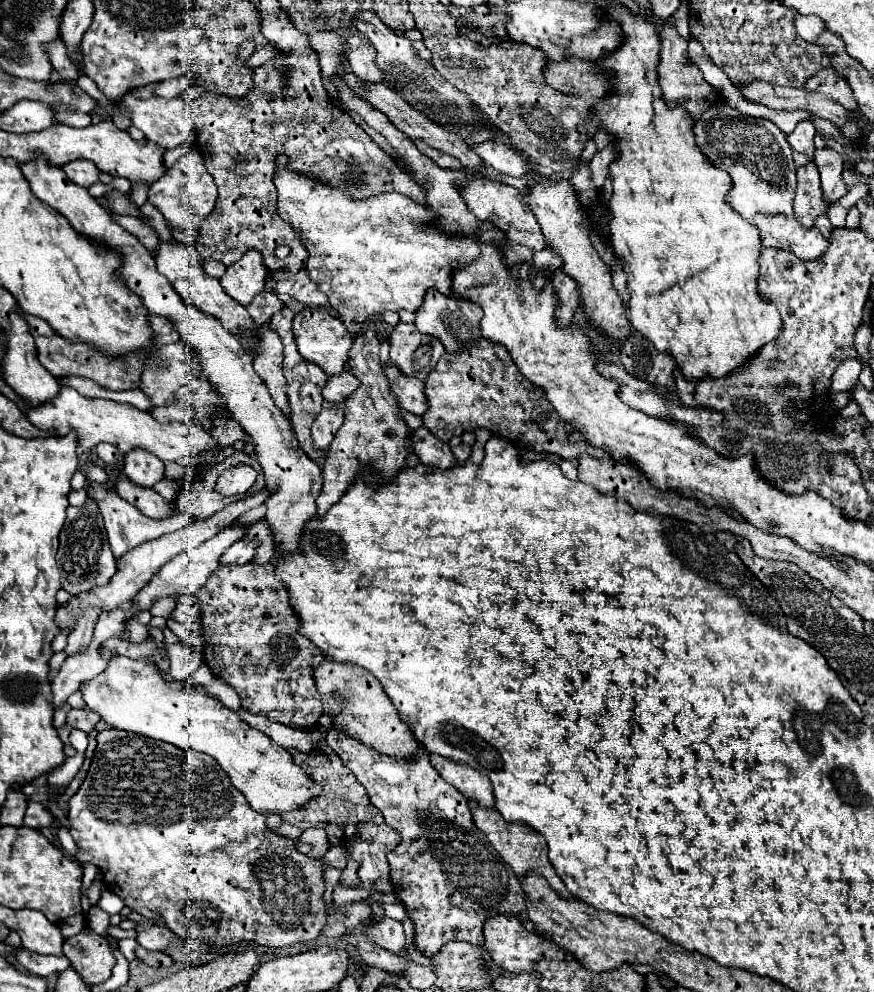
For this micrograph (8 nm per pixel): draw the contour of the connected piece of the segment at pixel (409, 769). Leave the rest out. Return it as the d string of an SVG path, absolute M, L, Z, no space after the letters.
M330 728L326 742L342 758L344 766L354 772L356 780L360 780L360 784L368 790L370 802L384 814L386 824L402 836L402 842L388 854L390 882L414 922L414 948L420 954L432 956L450 940L466 940L474 946L484 946L482 924L486 918L504 912L520 914L526 910L526 892L520 880L498 856L486 834L472 822L468 800L454 786L446 784L438 772L434 772L426 752L420 752L414 760L398 760L364 748L362 744L356 744L354 738L348 738L344 732L334 728Z

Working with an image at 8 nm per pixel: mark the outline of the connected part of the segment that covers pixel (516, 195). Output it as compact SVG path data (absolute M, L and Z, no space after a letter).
M472 178L472 180L466 180L466 184L462 184L462 194L464 194L464 200L468 202L468 208L472 212L476 212L478 220L496 220L498 228L506 228L506 232L510 232L510 240L514 240L522 246L528 246L534 252L548 248L542 228L538 228L538 220L530 212L530 208L526 208L524 196L518 188L502 184L502 182L494 182L494 180Z

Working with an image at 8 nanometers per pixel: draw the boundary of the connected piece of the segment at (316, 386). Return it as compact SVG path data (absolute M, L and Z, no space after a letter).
M284 308L280 314L274 314L272 320L270 320L270 326L280 334L282 338L282 344L284 344L284 376L286 376L286 382L288 382L288 404L290 404L290 422L294 426L294 432L296 432L296 438L302 446L302 450L312 456L314 462L318 462L320 458L324 458L322 452L314 452L312 448L312 436L310 436L310 424L316 420L316 416L320 414L322 410L322 404L324 404L324 398L322 398L322 388L326 386L328 382L328 376L322 372L322 368L318 368L314 362L308 362L304 360L298 350L296 350L296 344L294 344L294 336L292 336L292 310Z

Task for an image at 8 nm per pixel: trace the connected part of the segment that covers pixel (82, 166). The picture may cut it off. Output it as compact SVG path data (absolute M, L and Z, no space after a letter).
M74 160L66 166L62 166L62 170L66 172L66 176L72 182L76 182L78 186L84 186L84 188L90 188L94 182L98 182L98 176L100 176L100 170L90 160Z

